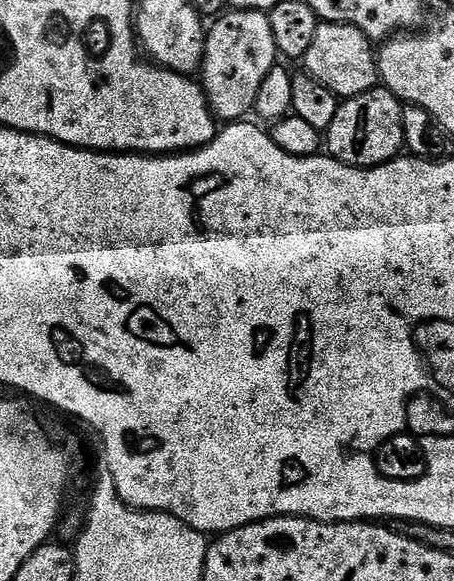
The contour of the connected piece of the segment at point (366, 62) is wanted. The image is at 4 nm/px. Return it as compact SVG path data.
M321 22L311 48L305 53L304 73L336 94L338 99L354 98L378 85L377 54L373 46L374 43L359 28L338 22Z

